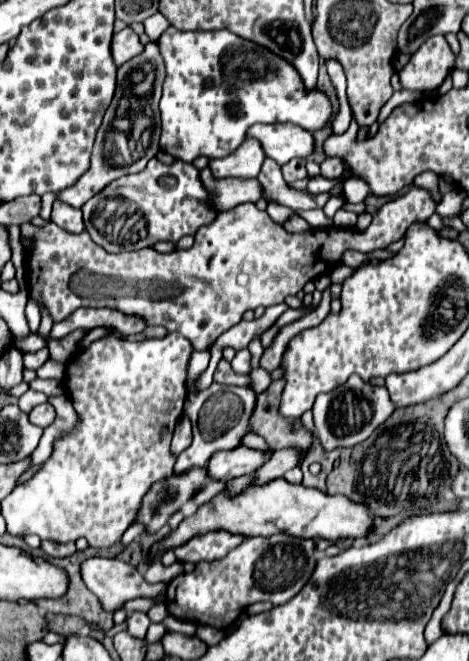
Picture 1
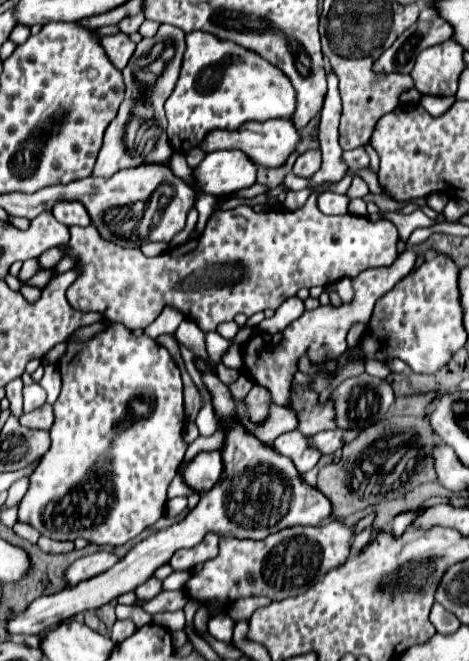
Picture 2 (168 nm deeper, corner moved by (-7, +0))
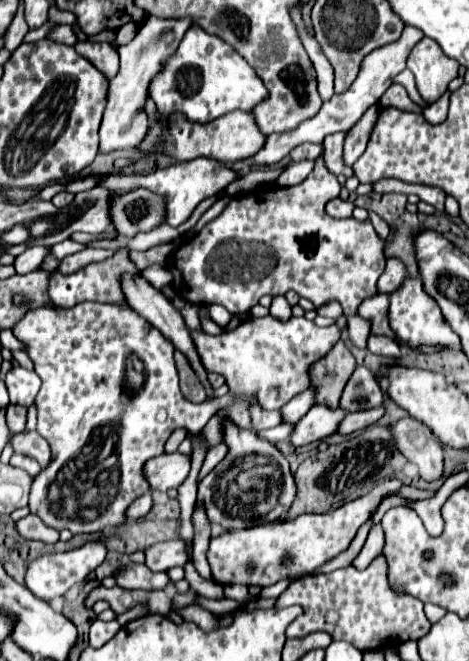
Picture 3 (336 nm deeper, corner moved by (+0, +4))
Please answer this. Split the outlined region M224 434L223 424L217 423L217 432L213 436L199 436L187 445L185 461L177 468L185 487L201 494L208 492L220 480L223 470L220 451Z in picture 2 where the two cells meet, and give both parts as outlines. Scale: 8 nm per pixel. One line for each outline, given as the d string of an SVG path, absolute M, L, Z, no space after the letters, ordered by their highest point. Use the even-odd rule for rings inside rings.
M217 423L217 432L213 436L196 438L196 441L187 445L185 452L185 461L192 460L192 458L202 451L221 451L224 442L225 428L222 423Z
M218 450L202 451L192 460L182 461L177 468L185 487L195 493L208 492L222 476L223 463Z

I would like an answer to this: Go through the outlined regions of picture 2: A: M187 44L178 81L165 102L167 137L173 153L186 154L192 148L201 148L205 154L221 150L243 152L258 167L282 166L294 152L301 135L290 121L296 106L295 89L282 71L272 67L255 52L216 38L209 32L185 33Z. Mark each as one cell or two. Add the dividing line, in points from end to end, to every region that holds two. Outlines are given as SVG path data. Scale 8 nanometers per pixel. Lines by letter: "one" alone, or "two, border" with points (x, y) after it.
A: two, border (289, 119), (248, 120), (234, 130), (217, 128), (211, 130), (200, 141), (199, 147)

